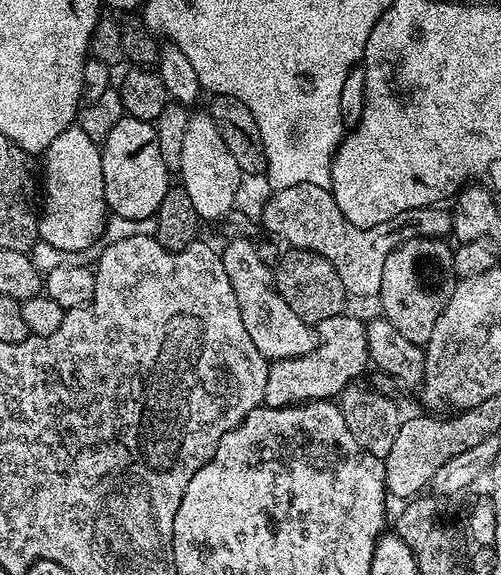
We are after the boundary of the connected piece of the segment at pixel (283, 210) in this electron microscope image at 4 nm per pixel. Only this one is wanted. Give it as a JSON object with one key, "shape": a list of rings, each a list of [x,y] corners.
{"shape":[[[300,184],[276,189],[269,197],[259,220],[266,233],[278,236],[273,237],[278,241],[286,240],[290,249],[311,250],[327,258],[327,262],[335,266],[339,278],[343,278],[343,286],[350,297],[377,298],[381,295],[383,268],[396,248],[406,240],[416,240],[418,236],[425,236],[428,240],[440,240],[452,233],[452,215],[443,209],[441,206],[416,208],[399,214],[396,220],[388,224],[360,228],[351,226],[351,222],[343,218],[343,210],[339,210],[329,188]]]}

